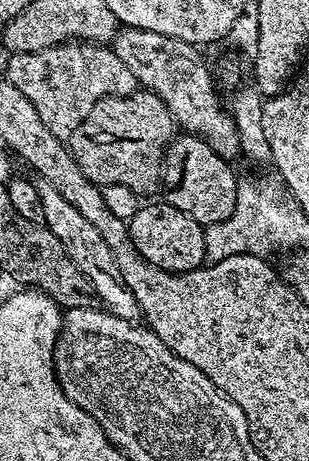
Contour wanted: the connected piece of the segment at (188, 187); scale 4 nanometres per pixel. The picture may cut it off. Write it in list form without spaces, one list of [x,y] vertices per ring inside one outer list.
[[[178,135],[162,159],[161,188],[166,188],[165,204],[184,211],[203,227],[226,220],[236,206],[238,177],[231,162],[222,157],[197,135]]]

